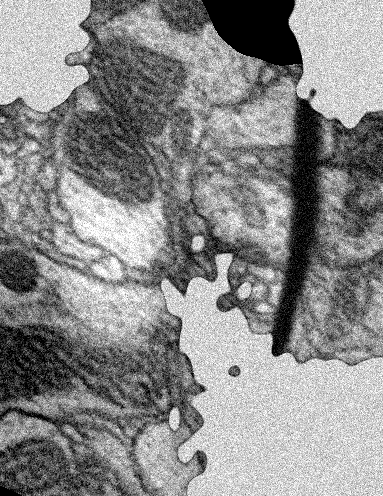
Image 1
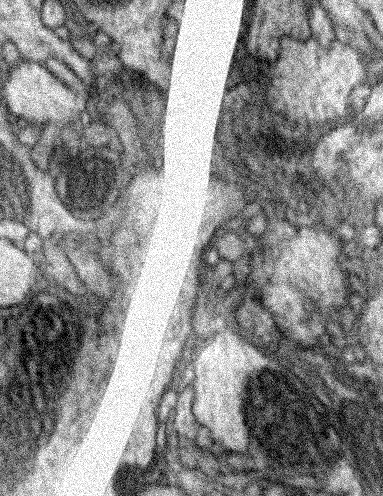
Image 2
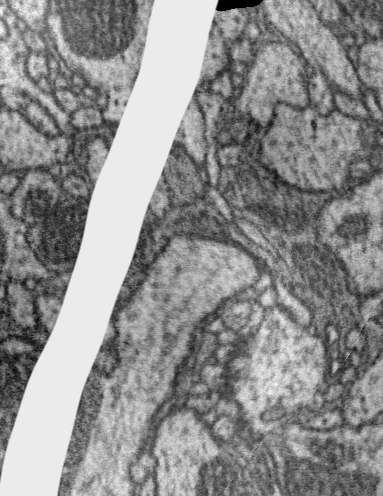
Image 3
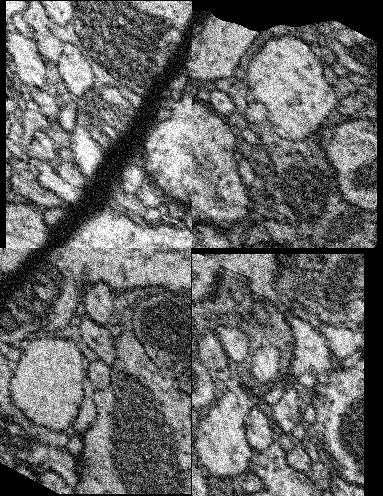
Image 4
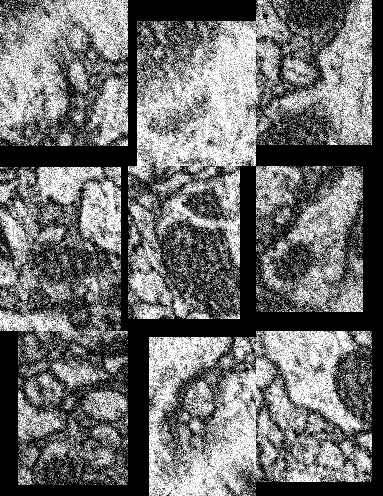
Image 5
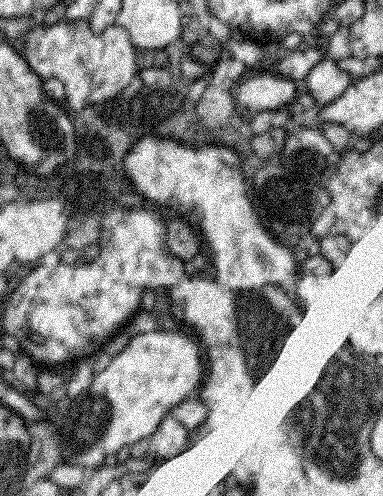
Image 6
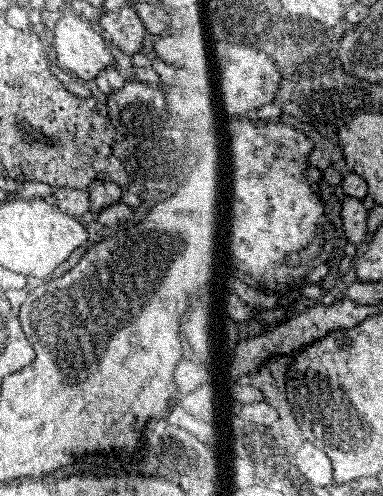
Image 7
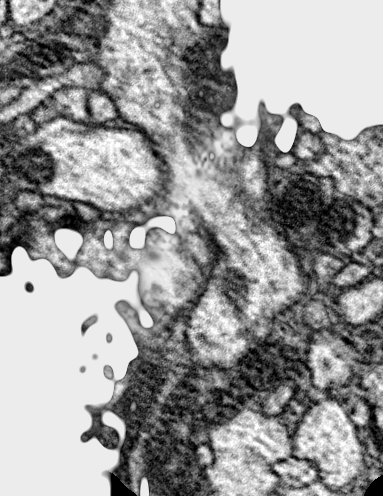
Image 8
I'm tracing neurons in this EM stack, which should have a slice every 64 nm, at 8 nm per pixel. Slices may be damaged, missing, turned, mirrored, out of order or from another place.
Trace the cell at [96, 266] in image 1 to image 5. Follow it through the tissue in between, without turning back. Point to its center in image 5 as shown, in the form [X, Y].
[261, 372]

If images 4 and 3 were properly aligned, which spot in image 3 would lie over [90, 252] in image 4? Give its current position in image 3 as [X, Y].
[130, 352]

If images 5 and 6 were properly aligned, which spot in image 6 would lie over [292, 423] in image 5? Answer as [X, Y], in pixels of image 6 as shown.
[150, 459]

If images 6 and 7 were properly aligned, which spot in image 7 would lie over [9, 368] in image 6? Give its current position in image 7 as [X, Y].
[311, 295]

